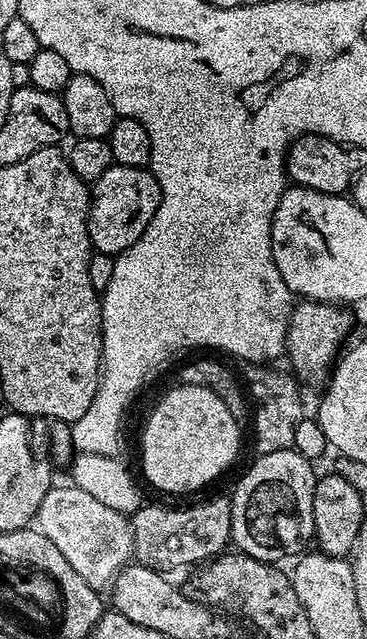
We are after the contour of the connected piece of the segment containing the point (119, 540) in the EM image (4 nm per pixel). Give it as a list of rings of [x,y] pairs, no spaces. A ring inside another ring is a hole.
[[[72,483],[67,487],[53,485],[42,498],[37,513],[29,525],[33,531],[52,541],[69,565],[88,582],[91,588],[98,591],[108,588],[114,582],[119,570],[128,566],[134,556],[134,530],[130,520],[124,514],[102,505],[93,496]]]

